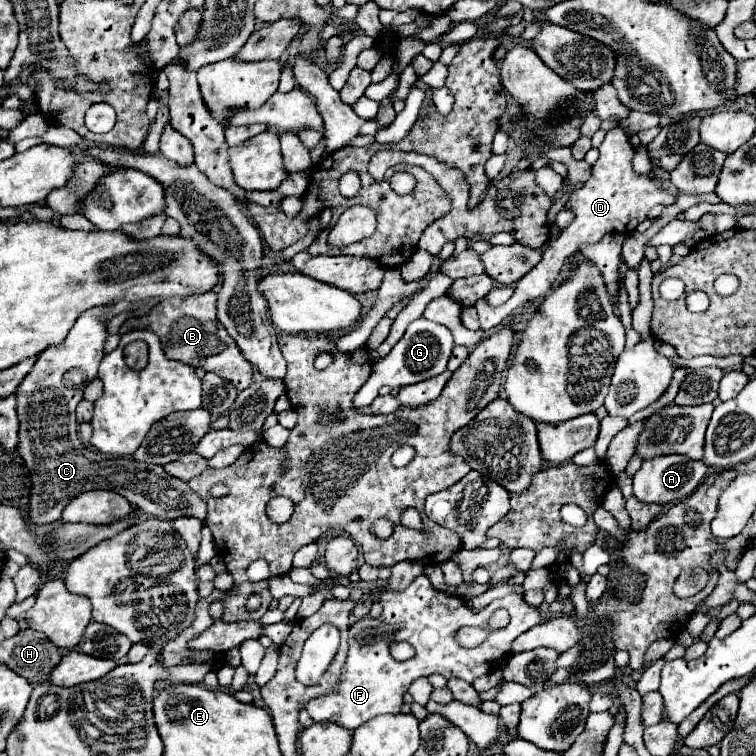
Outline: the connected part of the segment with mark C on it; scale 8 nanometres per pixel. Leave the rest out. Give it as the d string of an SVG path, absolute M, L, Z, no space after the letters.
M95 306L83 312L67 338L61 344L49 346L43 350L33 366L33 370L23 378L23 382L17 388L17 414L19 414L19 452L31 472L31 512L29 518L35 524L51 524L61 520L61 512L67 506L69 500L79 496L81 492L89 490L111 490L121 496L125 496L131 504L141 508L145 514L163 518L163 520L173 520L179 516L195 516L205 520L205 502L193 494L193 490L187 486L187 482L169 476L163 466L157 464L147 464L147 462L137 462L135 458L115 458L107 456L101 452L91 452L87 450L77 434L77 422L75 422L75 408L83 400L83 388L97 378L97 368L105 356L105 340L109 336L107 332L107 320L103 320L113 306Z

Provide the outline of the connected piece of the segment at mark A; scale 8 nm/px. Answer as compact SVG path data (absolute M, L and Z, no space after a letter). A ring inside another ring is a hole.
M677 456L653 458L649 462L643 462L639 472L633 476L633 496L645 504L669 504L675 500L683 500L693 490L697 490L707 470L709 468L703 462L689 460L689 458L677 458Z

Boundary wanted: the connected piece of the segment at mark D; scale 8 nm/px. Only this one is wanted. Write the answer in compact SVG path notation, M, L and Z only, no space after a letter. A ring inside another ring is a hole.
M613 128L607 132L605 140L599 146L599 160L593 164L593 176L589 182L583 184L581 190L575 190L569 200L565 202L565 210L573 212L575 218L573 222L561 230L559 238L551 244L547 244L545 252L541 254L541 262L529 270L521 280L515 282L515 292L513 296L501 304L501 306L491 306L485 298L477 300L473 306L477 310L479 322L483 330L489 330L497 326L501 320L505 320L517 306L535 300L535 298L545 298L547 292L551 290L563 262L569 256L579 254L581 246L585 244L595 244L599 242L605 234L611 232L633 232L639 222L643 222L649 214L649 208L655 204L673 204L675 198L671 194L665 194L651 176L636 175L631 168L631 162L623 162L623 152L621 152L621 128Z

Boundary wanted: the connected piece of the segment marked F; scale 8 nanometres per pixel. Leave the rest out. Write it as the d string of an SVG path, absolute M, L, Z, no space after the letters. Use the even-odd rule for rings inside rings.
M427 574L417 576L407 590L387 592L381 598L393 598L389 602L411 600L411 604L383 604L383 614L379 618L367 616L349 628L349 656L339 688L331 694L317 696L307 704L307 712L315 722L331 720L355 730L379 714L397 714L403 704L403 692L409 688L409 684L421 676L431 676L435 672L445 678L461 678L465 682L473 682L485 672L489 674L491 670L501 668L505 664L505 656L509 656L511 652L511 642L543 620L539 608L527 604L519 594L493 600L487 608L475 612L465 604L463 598L435 590ZM499 608L505 608L509 612L509 624L499 630L489 630L489 636L483 644L475 648L461 648L453 640L455 630L461 626L489 628L489 620ZM401 640L407 640L415 648L415 656L411 660L397 662L389 654L389 644Z

